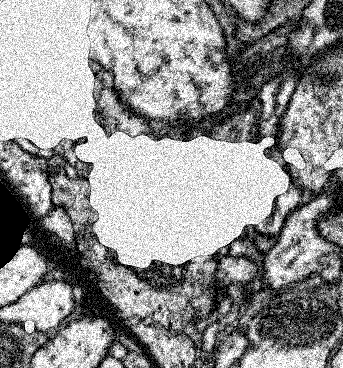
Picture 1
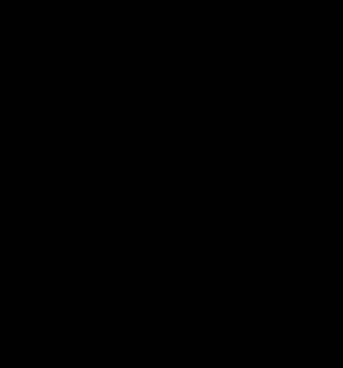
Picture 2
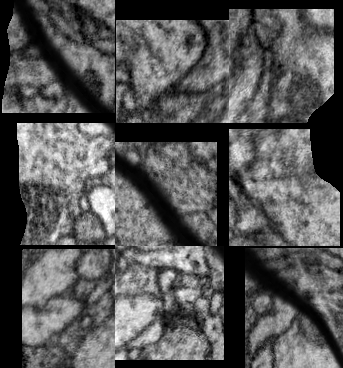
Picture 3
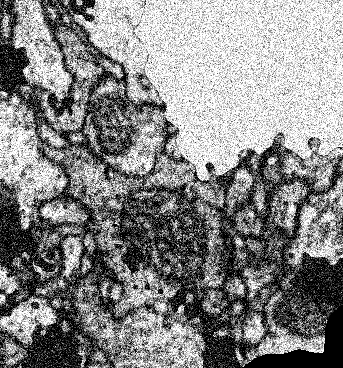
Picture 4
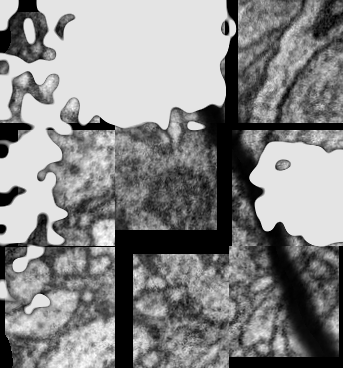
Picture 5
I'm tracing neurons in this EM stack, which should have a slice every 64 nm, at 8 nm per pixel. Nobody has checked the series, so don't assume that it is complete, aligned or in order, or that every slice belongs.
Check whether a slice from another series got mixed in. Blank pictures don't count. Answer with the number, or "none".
none

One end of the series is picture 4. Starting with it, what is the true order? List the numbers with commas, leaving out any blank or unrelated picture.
4, 1, 5, 3

